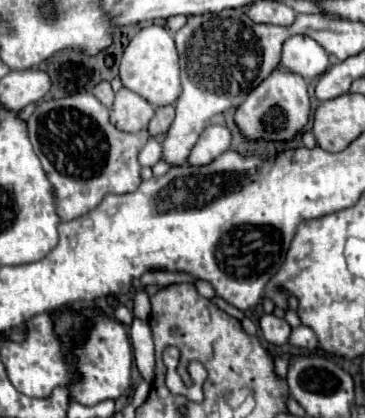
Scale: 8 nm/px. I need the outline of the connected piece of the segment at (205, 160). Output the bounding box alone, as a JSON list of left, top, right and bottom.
[188,123,232,167]

